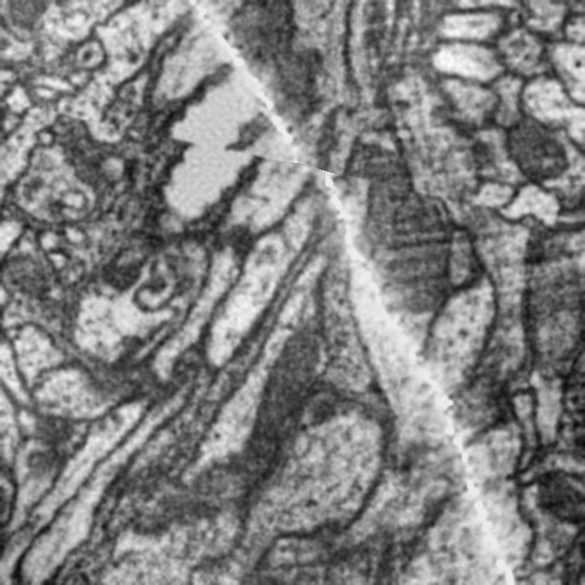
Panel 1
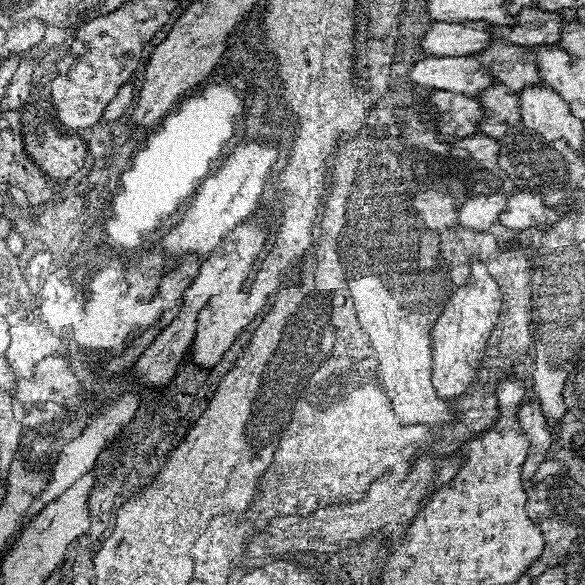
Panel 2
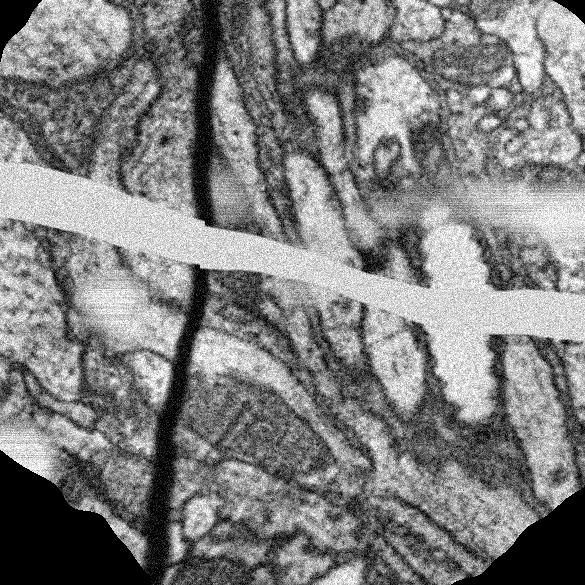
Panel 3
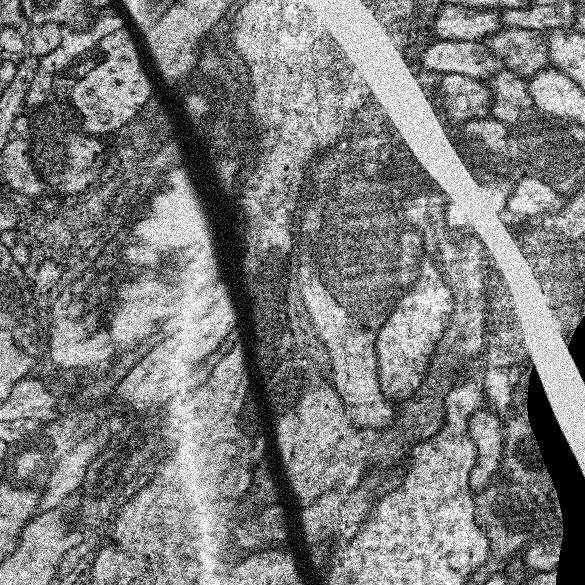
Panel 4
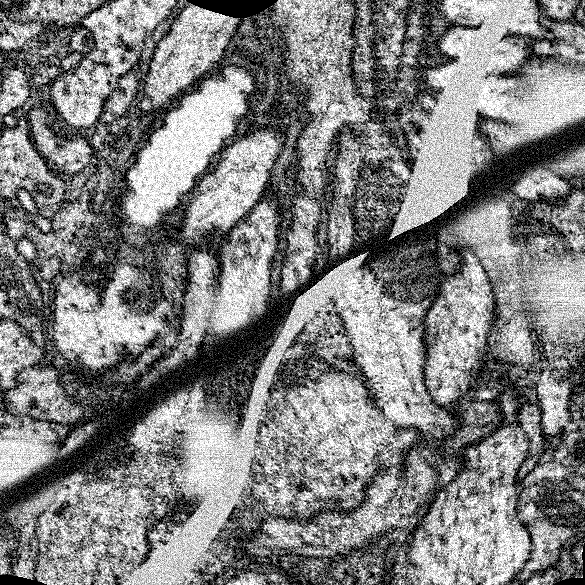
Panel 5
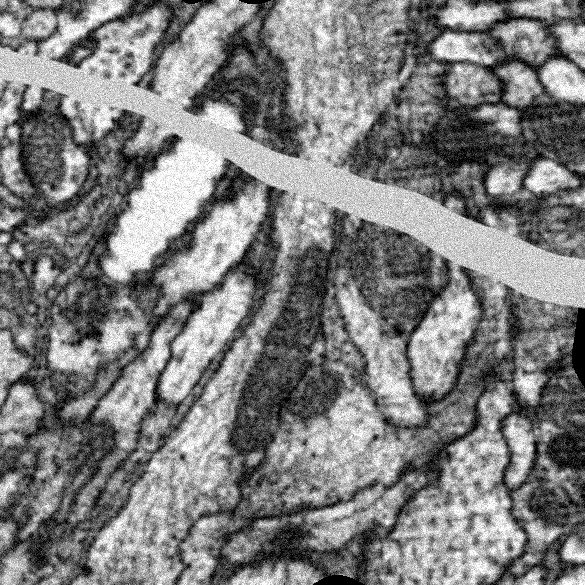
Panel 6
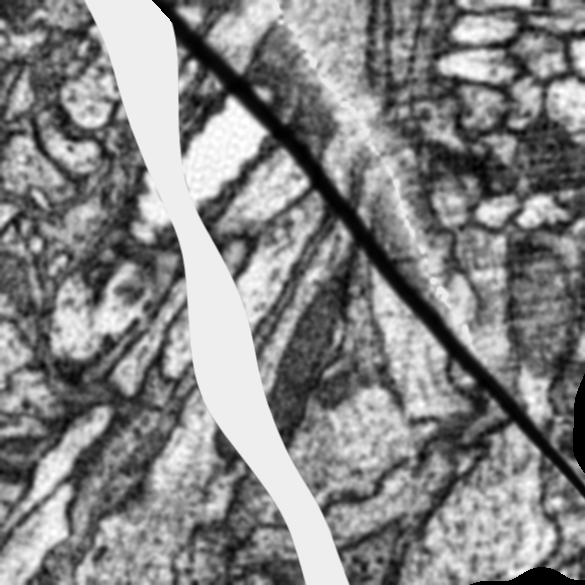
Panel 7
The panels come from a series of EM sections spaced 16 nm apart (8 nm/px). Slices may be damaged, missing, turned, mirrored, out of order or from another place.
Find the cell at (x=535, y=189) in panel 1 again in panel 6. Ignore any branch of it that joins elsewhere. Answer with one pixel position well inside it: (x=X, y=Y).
(x=546, y=178)

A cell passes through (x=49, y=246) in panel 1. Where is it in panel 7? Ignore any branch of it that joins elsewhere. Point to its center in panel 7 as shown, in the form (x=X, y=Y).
(x=28, y=227)

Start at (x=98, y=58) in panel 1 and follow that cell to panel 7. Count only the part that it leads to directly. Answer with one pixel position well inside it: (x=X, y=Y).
(x=85, y=50)

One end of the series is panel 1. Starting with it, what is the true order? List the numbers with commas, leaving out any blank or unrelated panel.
1, 3, 5, 7, 2, 4, 6

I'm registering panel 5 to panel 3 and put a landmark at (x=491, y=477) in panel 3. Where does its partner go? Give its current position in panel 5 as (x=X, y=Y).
(x=283, y=26)

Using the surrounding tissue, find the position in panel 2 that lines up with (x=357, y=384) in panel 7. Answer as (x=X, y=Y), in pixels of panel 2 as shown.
(x=349, y=387)

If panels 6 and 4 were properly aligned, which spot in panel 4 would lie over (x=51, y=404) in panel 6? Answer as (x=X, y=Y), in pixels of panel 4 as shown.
(x=60, y=395)

